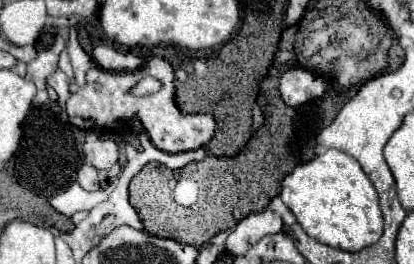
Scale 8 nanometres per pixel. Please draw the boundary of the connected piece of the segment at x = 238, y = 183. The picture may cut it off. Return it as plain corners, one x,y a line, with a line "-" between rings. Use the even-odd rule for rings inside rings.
281,47
269,75
261,83
261,91
257,97
257,103
263,111
261,135
257,133
249,141
247,151
235,157
207,155
203,161
189,163
187,167
177,171
171,171
159,163
147,163
131,179
129,201
137,209
147,233
157,235
161,239
175,239
179,243
203,247
205,243
209,243
211,237
215,237
215,233
227,231
247,215
267,209
271,199
279,195
281,181
297,165
297,161
289,157
289,147
287,147
293,135
293,125
289,119
295,113
295,109
287,107
279,95
279,79
283,71
287,71
293,65
287,61
293,61
293,53
-
181,177
189,177
195,183
199,183
199,201
191,207
181,207
173,201
173,185
175,185
175,179
181,179

